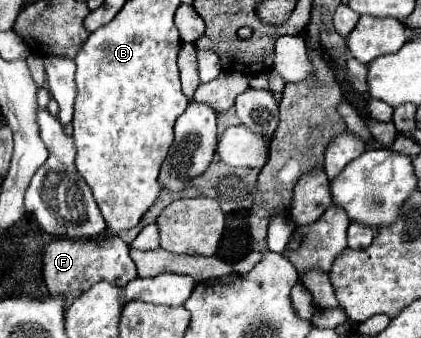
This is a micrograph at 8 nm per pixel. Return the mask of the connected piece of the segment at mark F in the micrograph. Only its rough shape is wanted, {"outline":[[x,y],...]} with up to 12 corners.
{"outline":[[53,239],[43,251],[49,295],[137,277],[121,239]]}

